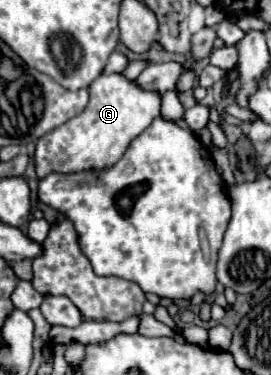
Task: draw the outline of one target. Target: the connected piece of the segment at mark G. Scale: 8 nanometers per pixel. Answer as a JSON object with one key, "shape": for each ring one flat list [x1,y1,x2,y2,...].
{"shape":[[100,75,90,85,90,101,86,109,60,125,58,129,46,133,38,139,34,161,38,179,48,177,48,173,78,173,88,169,110,169,126,153,128,145,160,115,160,95,142,91,134,81,122,75]]}

